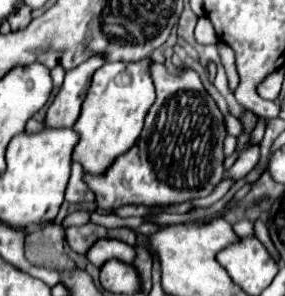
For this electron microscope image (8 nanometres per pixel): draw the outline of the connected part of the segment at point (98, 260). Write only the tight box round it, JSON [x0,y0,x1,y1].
[87,238,137,266]

